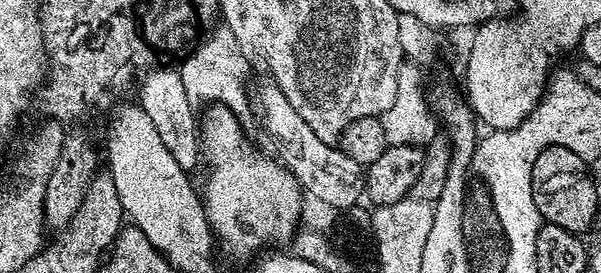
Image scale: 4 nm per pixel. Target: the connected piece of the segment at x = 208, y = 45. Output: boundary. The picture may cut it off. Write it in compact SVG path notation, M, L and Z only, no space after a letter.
M224 23L214 26L193 51L184 56L184 59L182 65L179 65L179 70L188 99L193 105L214 103L226 106L238 117L245 117L249 111L249 103L251 107L245 87L251 61L241 50L241 46L228 26Z

